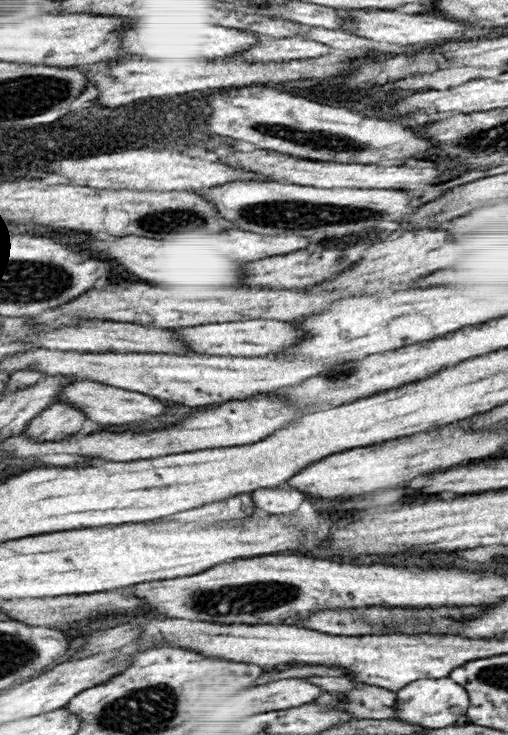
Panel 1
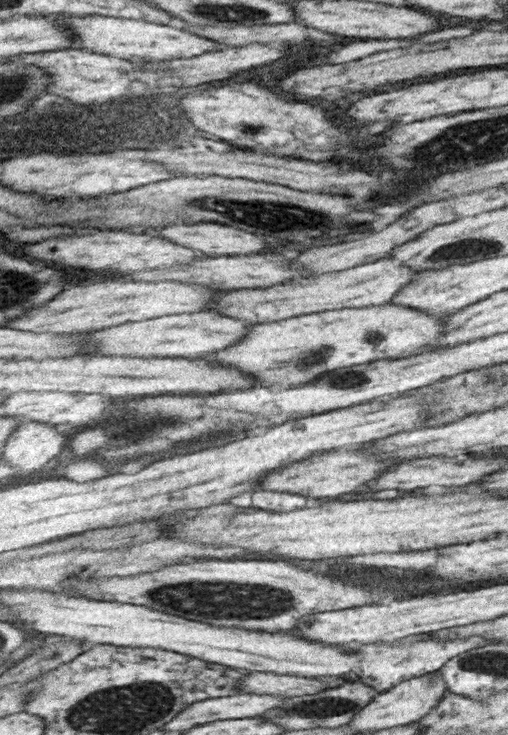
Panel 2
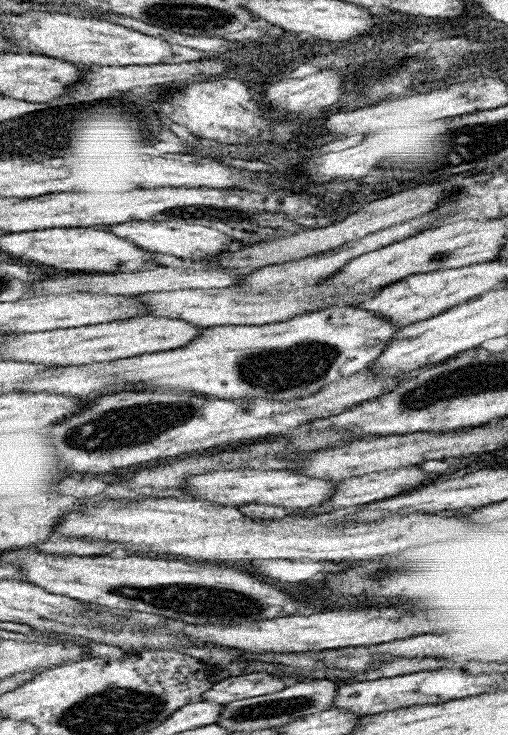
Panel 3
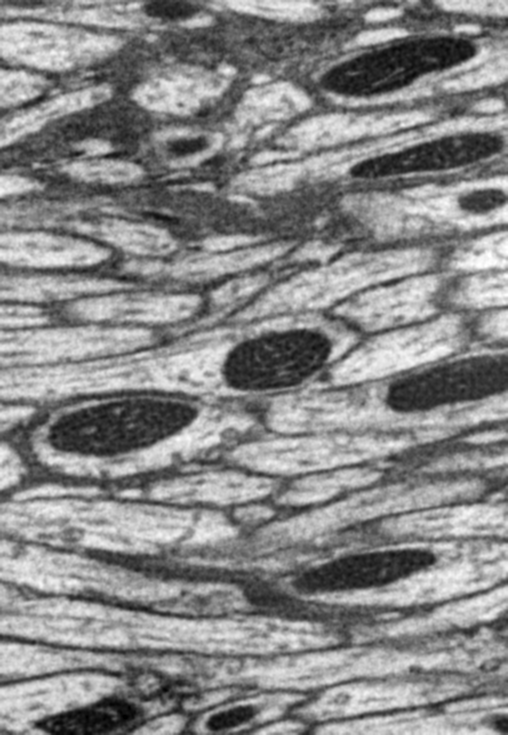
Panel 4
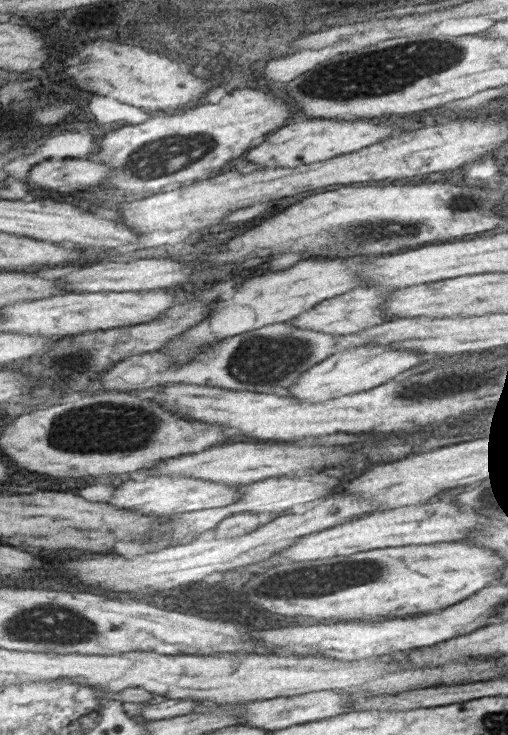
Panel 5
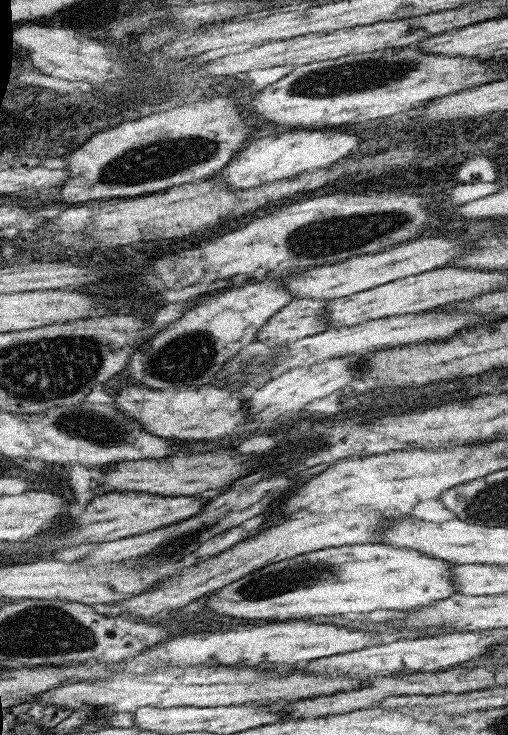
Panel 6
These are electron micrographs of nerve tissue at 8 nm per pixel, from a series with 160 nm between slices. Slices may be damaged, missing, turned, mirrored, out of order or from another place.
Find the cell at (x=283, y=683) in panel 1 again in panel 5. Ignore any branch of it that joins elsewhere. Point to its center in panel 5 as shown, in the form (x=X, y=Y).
(x=116, y=730)

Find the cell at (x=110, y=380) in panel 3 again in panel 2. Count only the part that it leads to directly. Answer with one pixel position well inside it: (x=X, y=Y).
(x=291, y=353)

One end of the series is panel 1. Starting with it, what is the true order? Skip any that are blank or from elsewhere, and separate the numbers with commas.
1, 2, 3, 4, 5, 6

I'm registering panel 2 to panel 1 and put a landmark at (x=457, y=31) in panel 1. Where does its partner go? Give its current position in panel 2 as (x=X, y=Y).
(x=465, y=21)

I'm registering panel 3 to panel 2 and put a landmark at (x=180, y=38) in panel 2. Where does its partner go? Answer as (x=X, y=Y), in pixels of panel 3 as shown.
(x=175, y=45)

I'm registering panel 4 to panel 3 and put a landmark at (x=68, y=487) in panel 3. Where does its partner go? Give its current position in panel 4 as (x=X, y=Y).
(x=69, y=486)

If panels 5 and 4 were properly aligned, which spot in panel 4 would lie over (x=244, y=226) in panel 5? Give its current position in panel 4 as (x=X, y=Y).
(x=244, y=226)

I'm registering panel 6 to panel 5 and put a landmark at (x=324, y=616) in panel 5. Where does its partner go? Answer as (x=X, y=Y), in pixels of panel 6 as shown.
(x=329, y=608)

